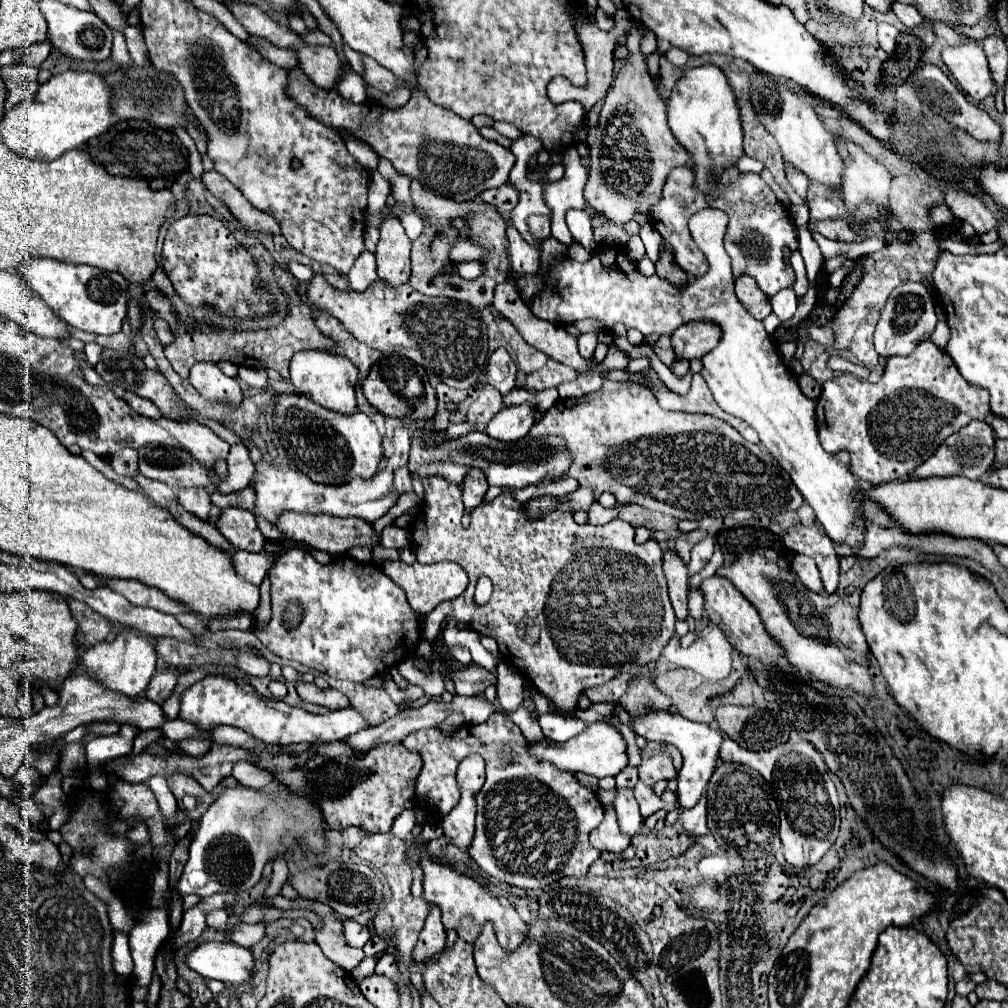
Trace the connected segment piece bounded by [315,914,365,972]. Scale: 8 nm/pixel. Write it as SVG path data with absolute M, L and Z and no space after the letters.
M319 916L321 928L315 928L315 942L319 948L343 970L351 972L365 958L361 948L351 948L343 936L343 922L335 916Z

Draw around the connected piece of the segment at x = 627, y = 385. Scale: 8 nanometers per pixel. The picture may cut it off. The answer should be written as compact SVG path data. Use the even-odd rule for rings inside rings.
M605 380L603 390L573 400L559 400L531 428L529 436L563 436L573 454L573 466L565 478L573 476L581 486L591 486L597 496L613 492L621 504L639 504L643 508L675 516L679 520L701 520L707 516L729 516L737 508L751 508L757 514L775 516L783 510L797 510L805 504L801 492L791 484L789 474L761 446L747 442L725 420L707 414L667 412L659 406L647 386L631 382Z

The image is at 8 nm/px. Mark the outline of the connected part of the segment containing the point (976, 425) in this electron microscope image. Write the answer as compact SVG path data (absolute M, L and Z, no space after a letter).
M973 420L959 432L951 434L931 458L927 458L921 466L917 466L911 472L911 478L931 478L931 476L967 476L967 478L981 478L989 466L993 464L995 458L995 440L993 440L993 430L987 422L983 420Z

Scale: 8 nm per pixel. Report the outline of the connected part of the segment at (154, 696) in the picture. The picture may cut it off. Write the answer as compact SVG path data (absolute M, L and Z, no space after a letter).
M159 670L151 678L151 684L149 684L145 696L147 696L147 700L151 700L151 702L155 702L155 704L161 706L171 696L175 684L177 684L177 672Z

